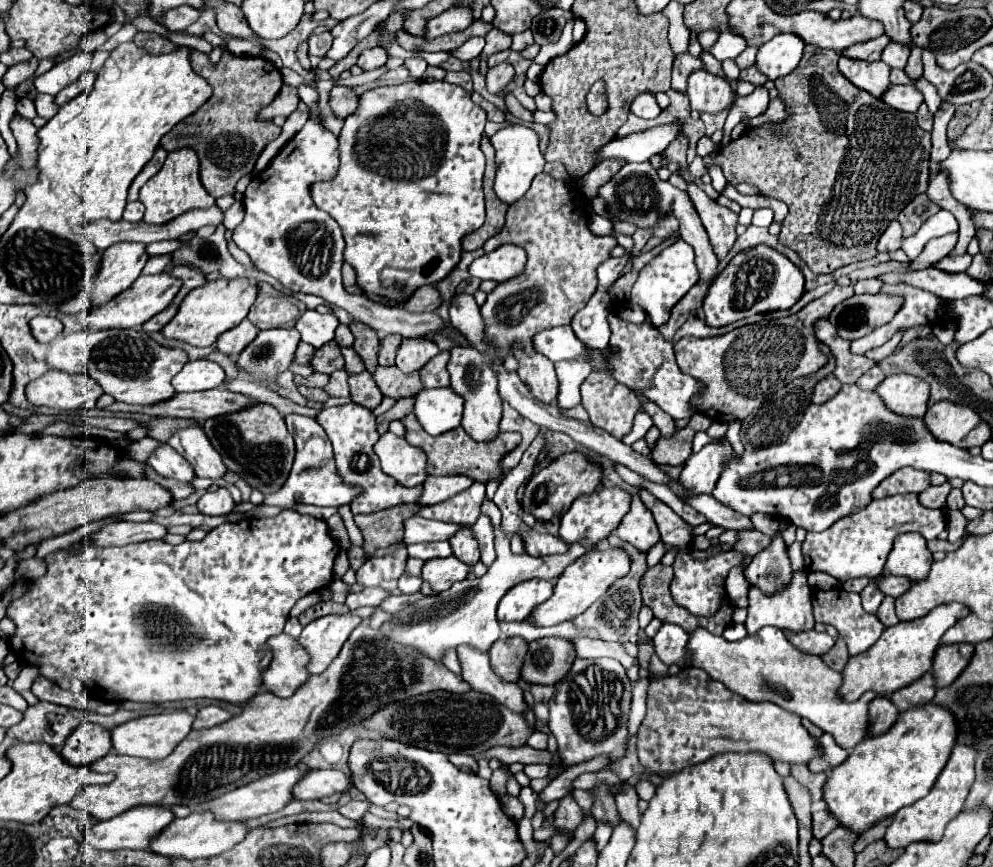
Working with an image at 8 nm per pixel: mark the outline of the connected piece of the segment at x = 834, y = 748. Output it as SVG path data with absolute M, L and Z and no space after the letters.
M822 734L818 738L818 750L820 750L820 754L808 762L810 772L826 772L828 768L842 764L848 756L848 752L844 748L840 748L830 734Z

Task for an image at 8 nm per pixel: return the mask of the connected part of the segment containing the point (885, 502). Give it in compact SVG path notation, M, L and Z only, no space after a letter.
M888 496L872 500L864 510L838 520L824 532L808 532L802 554L806 570L818 570L834 576L840 582L852 578L878 578L892 550L894 538L904 532L918 532L926 540L934 540L946 526L942 510L928 510L918 502L918 496Z

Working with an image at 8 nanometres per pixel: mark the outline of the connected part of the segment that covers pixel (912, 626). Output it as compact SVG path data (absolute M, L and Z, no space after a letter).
M948 602L932 612L928 612L924 618L910 620L910 622L898 622L896 626L890 626L882 632L880 640L864 654L858 654L848 660L844 668L844 684L840 688L840 694L844 700L854 702L864 692L874 690L878 694L890 694L896 692L910 682L918 680L922 674L926 674L932 668L932 658L936 648L940 646L942 634L956 624L958 618L968 616L968 608L960 602Z

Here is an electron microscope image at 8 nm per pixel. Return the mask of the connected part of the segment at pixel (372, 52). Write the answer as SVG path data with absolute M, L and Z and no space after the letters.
M370 48L370 50L364 50L364 52L360 54L360 58L358 58L356 64L358 64L362 70L374 70L374 68L378 68L378 66L384 66L386 60L388 60L388 54L386 54L384 48Z

